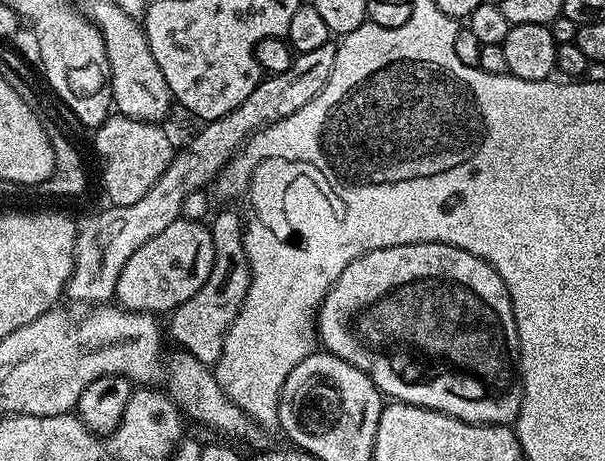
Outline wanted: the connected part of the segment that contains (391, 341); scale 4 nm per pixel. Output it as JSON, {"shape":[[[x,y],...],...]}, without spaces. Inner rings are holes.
{"shape":[[[413,243],[412,245],[396,245],[395,247],[385,247],[384,249],[376,249],[364,253],[360,257],[356,257],[356,261],[352,261],[352,265],[348,265],[348,269],[344,269],[344,273],[340,273],[340,277],[336,277],[336,281],[328,289],[328,293],[324,297],[321,307],[316,312],[316,335],[329,354],[340,357],[344,361],[348,361],[348,365],[352,365],[356,369],[360,369],[382,392],[383,396],[389,397],[391,400],[399,403],[411,403],[417,407],[427,407],[433,411],[439,411],[445,415],[451,415],[453,419],[459,419],[465,423],[496,423],[499,425],[513,424],[518,417],[518,410],[522,408],[522,381],[518,374],[518,334],[516,333],[516,321],[512,313],[512,305],[508,297],[508,289],[504,285],[504,281],[496,273],[496,269],[492,269],[492,265],[488,265],[480,257],[476,257],[472,253],[468,253],[464,249],[456,249],[451,243]]]}

